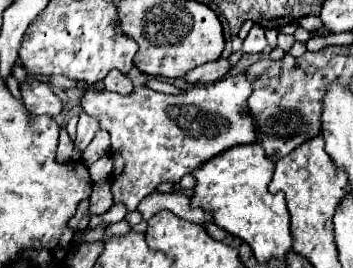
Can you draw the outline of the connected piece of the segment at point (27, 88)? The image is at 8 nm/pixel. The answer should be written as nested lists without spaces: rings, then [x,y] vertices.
[[[26,77],[26,81],[20,83],[22,101],[32,115],[50,115],[56,117],[62,111],[62,101],[52,93],[52,89],[38,79]]]

